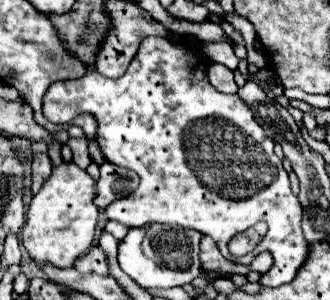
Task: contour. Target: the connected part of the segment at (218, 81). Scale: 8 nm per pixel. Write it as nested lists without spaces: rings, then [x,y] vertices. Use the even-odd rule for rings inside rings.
[[[210,64],[210,66],[212,66],[212,68],[208,68],[210,84],[212,84],[218,92],[236,94],[236,92],[238,92],[238,86],[236,86],[236,82],[234,82],[232,70],[228,70],[228,68],[222,66],[222,64]]]

